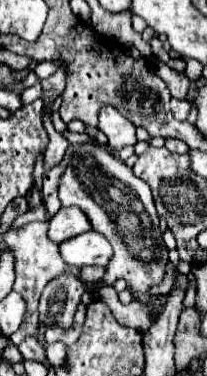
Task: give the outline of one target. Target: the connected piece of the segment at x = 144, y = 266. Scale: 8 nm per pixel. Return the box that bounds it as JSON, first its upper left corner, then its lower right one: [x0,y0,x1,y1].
[60,145,168,307]

